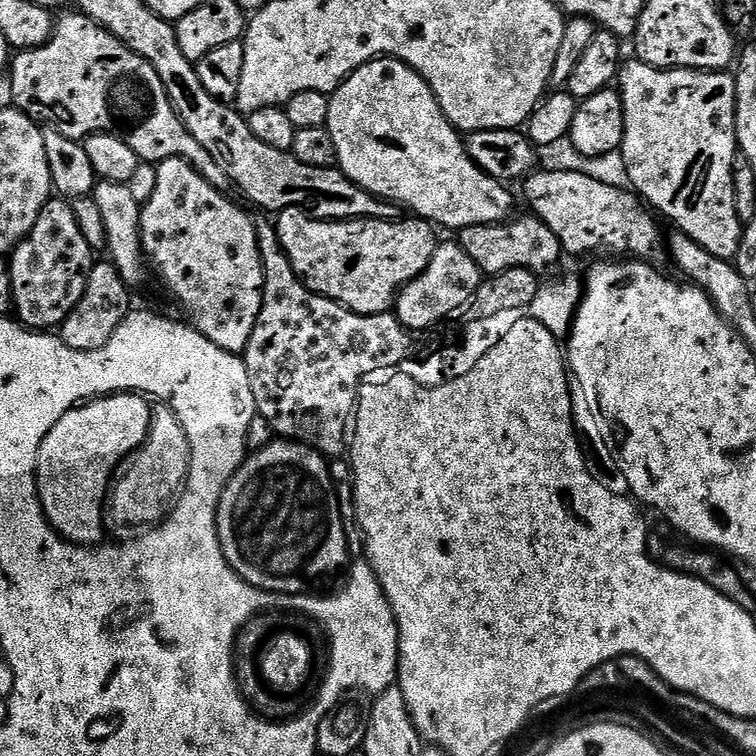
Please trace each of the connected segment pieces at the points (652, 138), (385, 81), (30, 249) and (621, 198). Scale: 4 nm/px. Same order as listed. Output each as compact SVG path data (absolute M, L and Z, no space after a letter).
M635 58L629 60L629 64L627 61L627 63L621 67L618 77L618 91L624 103L624 141L620 143L618 152L619 155L624 155L624 168L628 171L629 180L627 183L631 185L665 221L667 221L666 219L673 220L673 222L676 223L675 227L679 229L679 231L686 233L690 238L694 238L694 242L698 242L698 246L702 246L702 250L706 250L710 254L714 254L723 260L735 261L736 255L738 254L738 246L742 242L742 234L744 233L744 225L741 224L738 218L738 210L734 210L734 174L732 171L734 170L734 158L738 155L738 145L736 143L735 75L728 70L655 68L649 64L643 64L640 60Z
M377 58L350 73L331 93L326 127L330 138L334 138L337 165L346 178L380 200L397 204L404 210L409 208L413 217L441 229L459 230L466 226L498 224L513 215L512 196L504 189L507 187L490 178L472 161L461 133L440 109L430 86L401 60Z
M67 199L49 200L42 214L38 214L34 230L11 252L10 263L15 319L33 330L59 329L66 314L78 306L94 263L92 248L82 238L82 230L78 230L74 210Z
M568 168L537 170L524 177L522 187L524 200L532 207L529 208L531 215L554 230L554 238L558 238L567 255L568 252L572 256L608 252L604 254L612 258L628 257L645 262L660 262L656 260L666 256L666 236L660 233L661 221L649 211L645 201L627 187L615 188L596 176L571 172Z

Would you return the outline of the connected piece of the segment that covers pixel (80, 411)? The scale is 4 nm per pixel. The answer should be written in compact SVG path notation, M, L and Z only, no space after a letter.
M112 393L110 396L101 397L98 403L96 405L91 405L90 408L72 408L54 424L54 428L50 430L46 438L43 439L42 446L39 447L36 488L39 490L40 504L43 506L43 512L46 514L47 520L50 521L52 528L55 529L64 540L68 540L72 544L79 544L80 547L93 547L99 545L103 541L101 540L104 536L102 520L104 516L106 518L106 505L110 494L112 475L121 461L144 444L144 440L149 434L149 426L151 424L151 403L139 393Z

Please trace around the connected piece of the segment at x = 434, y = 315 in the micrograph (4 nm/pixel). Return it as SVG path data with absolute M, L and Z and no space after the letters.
M437 243L434 258L430 258L430 266L426 266L426 270L422 270L418 278L411 280L396 293L394 315L409 332L424 332L427 328L434 327L439 320L454 315L460 307L461 311L478 290L481 279L482 273L474 258L470 258L470 254L466 254L466 250L462 250L459 243Z

